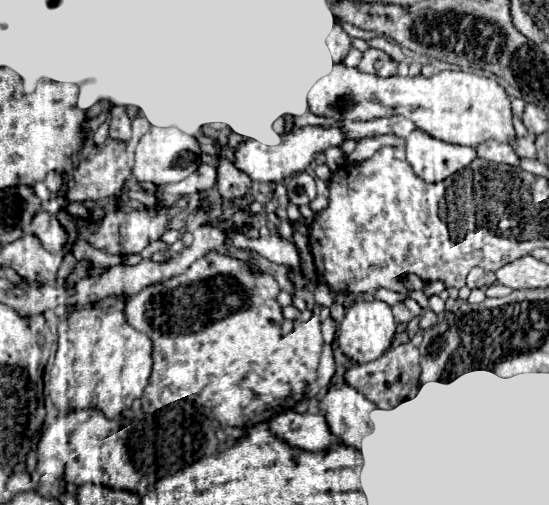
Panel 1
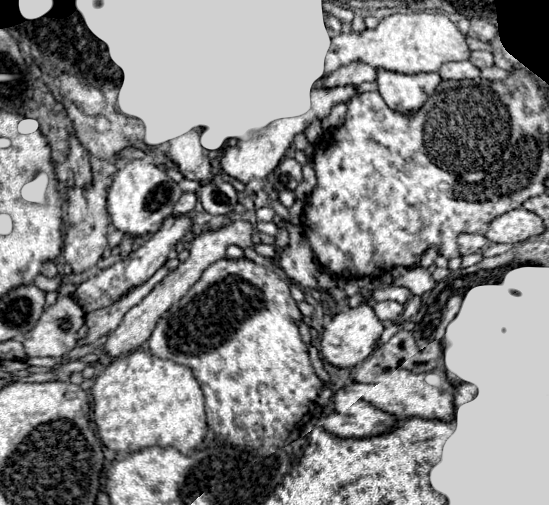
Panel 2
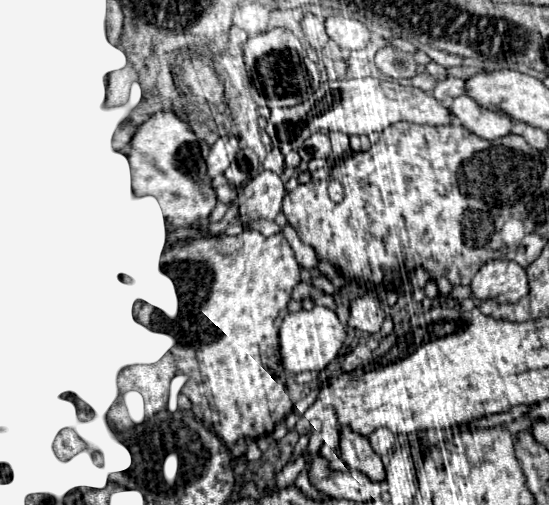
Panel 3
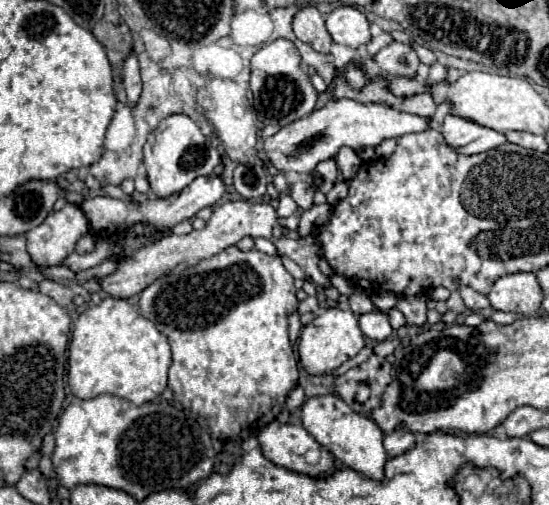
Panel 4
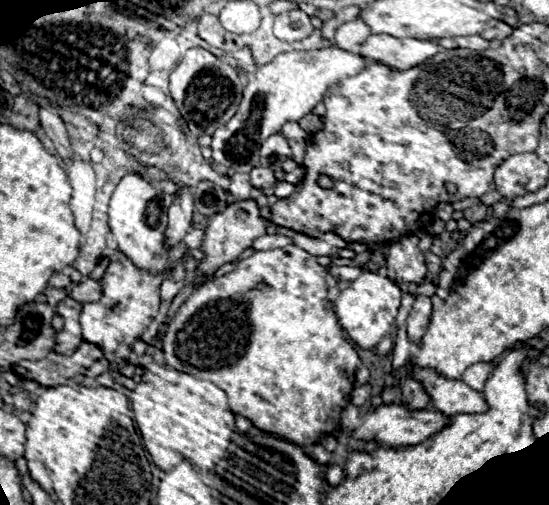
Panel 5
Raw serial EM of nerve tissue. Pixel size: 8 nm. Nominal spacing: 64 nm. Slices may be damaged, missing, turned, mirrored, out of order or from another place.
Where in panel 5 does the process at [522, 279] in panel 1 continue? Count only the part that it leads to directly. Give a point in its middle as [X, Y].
[523, 173]

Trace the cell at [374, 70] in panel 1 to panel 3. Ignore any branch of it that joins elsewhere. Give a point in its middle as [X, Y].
[395, 64]

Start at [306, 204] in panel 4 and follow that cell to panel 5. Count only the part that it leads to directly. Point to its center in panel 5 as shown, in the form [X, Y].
[260, 177]

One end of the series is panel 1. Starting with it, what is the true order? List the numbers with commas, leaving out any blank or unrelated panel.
1, 2, 4, 5, 3

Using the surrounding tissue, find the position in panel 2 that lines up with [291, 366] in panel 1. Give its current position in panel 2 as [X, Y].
[292, 380]

